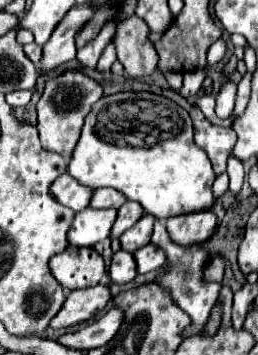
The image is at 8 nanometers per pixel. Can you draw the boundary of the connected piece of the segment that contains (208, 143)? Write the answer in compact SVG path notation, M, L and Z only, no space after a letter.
M199 108L191 110L193 126L195 126L195 144L207 152L213 170L221 174L225 170L225 162L233 152L233 146L237 142L237 136L233 128L221 128L213 126Z

